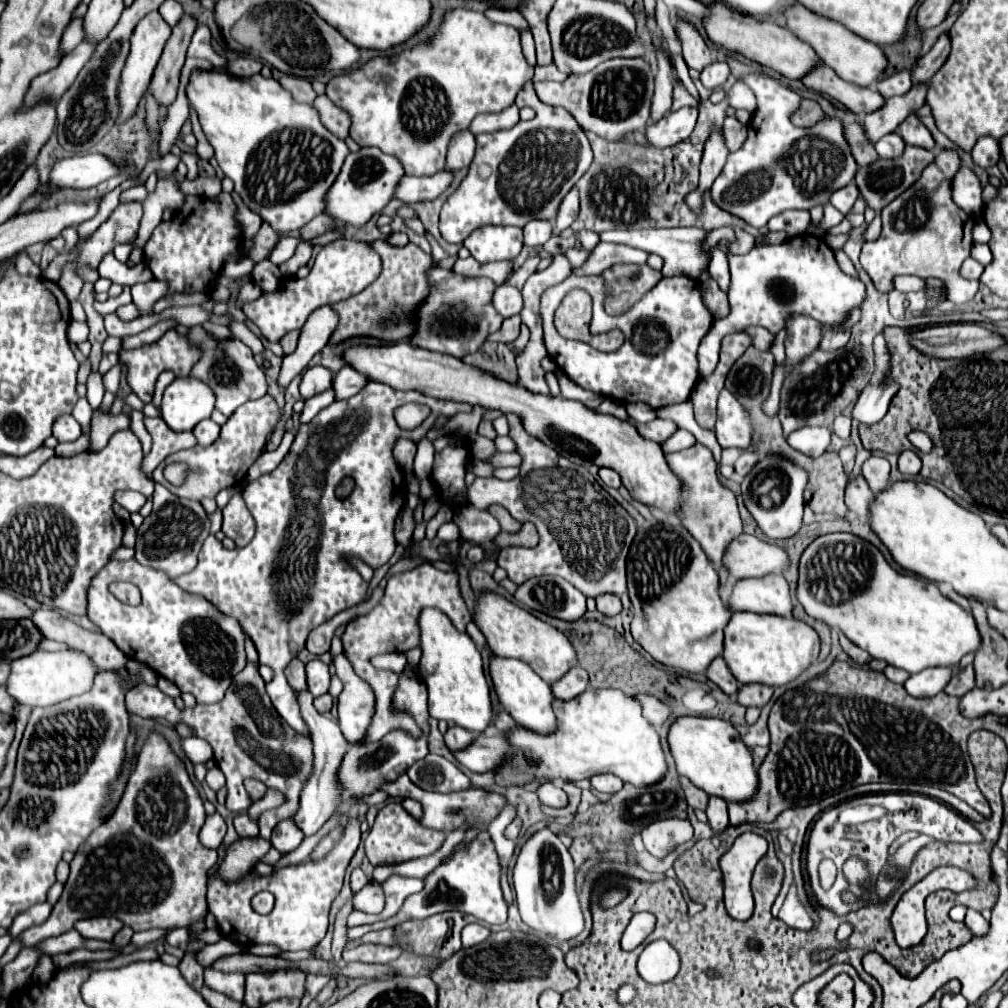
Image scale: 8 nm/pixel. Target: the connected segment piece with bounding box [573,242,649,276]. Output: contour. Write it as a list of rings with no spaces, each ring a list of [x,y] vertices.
[[[599,242],[597,248],[593,248],[589,260],[583,264],[583,268],[575,268],[573,274],[577,276],[601,274],[613,264],[645,264],[647,258],[649,258],[649,252],[643,252],[639,248],[631,248],[625,244]]]

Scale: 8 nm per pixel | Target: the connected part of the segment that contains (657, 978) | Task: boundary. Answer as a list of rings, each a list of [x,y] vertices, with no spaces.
[[[655,940],[645,946],[639,956],[639,976],[649,983],[661,984],[673,979],[679,972],[681,960],[677,950],[667,940]]]

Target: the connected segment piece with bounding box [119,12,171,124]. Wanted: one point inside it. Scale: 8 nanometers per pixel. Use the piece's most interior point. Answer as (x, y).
(152, 32)

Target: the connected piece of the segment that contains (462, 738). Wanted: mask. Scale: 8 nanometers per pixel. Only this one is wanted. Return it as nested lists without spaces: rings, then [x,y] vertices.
[[[449,726],[447,732],[445,732],[445,744],[451,750],[461,750],[463,746],[471,744],[473,740],[475,740],[475,734],[461,728],[461,726]]]

